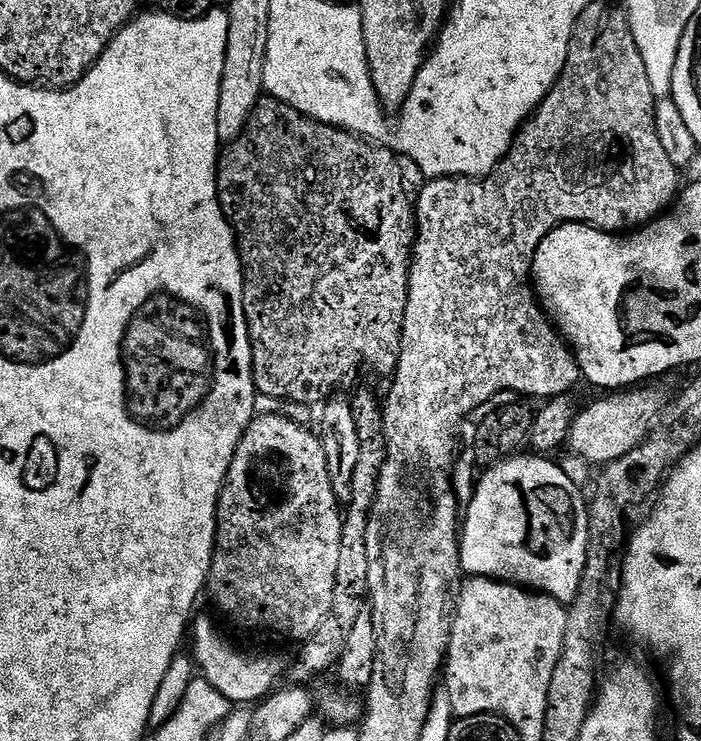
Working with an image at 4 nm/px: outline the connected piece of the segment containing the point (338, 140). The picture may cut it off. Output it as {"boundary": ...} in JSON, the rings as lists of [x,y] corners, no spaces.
{"boundary":[[[265,95],[256,104],[256,109],[250,114],[248,125],[242,130],[238,139],[231,141],[220,153],[220,163],[216,166],[216,193],[220,199],[220,208],[228,220],[228,225],[236,234],[236,249],[240,252],[240,265],[244,271],[244,313],[248,323],[248,333],[252,343],[252,377],[256,383],[256,390],[259,395],[273,396],[274,399],[287,402],[293,400],[296,404],[312,404],[315,400],[323,401],[331,397],[335,384],[340,384],[359,364],[369,364],[380,376],[391,377],[396,370],[396,363],[400,361],[400,339],[404,329],[404,319],[406,318],[406,302],[408,301],[408,273],[412,267],[412,254],[414,251],[414,204],[408,200],[408,192],[404,189],[404,172],[400,169],[397,153],[391,147],[380,148],[379,143],[373,142],[363,136],[355,136],[352,132],[345,132],[344,129],[336,127],[334,124],[323,124],[317,120],[311,120],[308,116],[303,116],[298,110],[294,110],[290,105],[283,104],[280,100],[275,100],[273,96]]]}

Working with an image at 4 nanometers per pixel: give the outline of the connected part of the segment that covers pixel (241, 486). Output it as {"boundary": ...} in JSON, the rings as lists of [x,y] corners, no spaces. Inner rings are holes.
{"boundary":[[[260,414],[248,424],[234,450],[234,458],[228,467],[224,485],[216,507],[216,545],[212,551],[212,565],[208,571],[206,585],[207,595],[212,595],[216,608],[224,616],[229,616],[240,628],[269,628],[272,632],[281,632],[284,636],[293,636],[296,642],[303,642],[322,626],[326,614],[330,614],[330,606],[334,602],[334,578],[338,575],[338,549],[342,547],[342,515],[341,501],[336,499],[327,469],[326,452],[323,442],[315,431],[303,428],[296,420],[285,414]]]}

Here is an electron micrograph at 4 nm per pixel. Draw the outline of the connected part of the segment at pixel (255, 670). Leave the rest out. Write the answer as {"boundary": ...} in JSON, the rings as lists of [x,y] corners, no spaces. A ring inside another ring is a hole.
{"boundary":[[[197,615],[190,628],[190,640],[192,636],[192,652],[195,667],[199,675],[214,686],[214,690],[225,696],[236,706],[252,706],[265,699],[281,683],[280,675],[285,675],[286,664],[283,664],[276,656],[251,656],[248,652],[239,652],[206,617]]]}

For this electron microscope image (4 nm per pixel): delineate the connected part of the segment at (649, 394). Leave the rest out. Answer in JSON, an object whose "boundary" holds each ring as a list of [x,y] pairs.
{"boundary":[[[636,386],[631,390],[620,390],[615,394],[608,394],[605,400],[598,400],[589,408],[581,407],[576,413],[576,421],[568,429],[567,447],[571,455],[579,456],[582,460],[587,460],[593,466],[603,466],[630,454],[648,436],[656,419],[660,416],[662,399],[652,386]]]}

